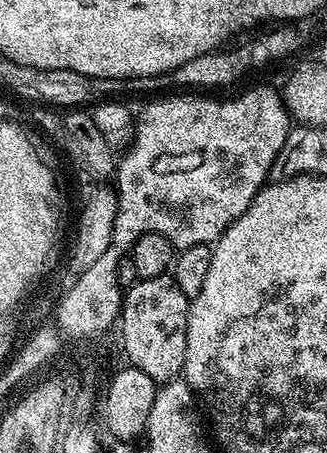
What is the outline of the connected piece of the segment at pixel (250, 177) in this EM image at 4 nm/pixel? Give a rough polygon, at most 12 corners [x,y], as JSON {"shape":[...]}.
{"shape":[[281,94],[158,99],[116,167],[108,249],[63,301],[120,307],[144,233],[213,245],[292,128]]}

